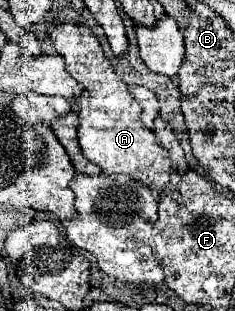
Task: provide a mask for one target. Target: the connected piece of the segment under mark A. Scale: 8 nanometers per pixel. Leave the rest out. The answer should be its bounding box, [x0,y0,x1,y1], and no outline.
[48,23,174,197]

